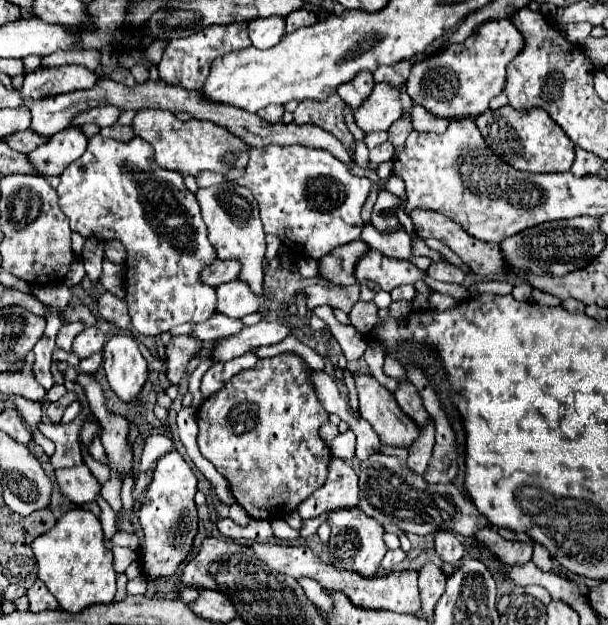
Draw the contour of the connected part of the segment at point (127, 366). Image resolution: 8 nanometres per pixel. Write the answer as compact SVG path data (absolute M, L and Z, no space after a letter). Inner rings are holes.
M128 333L112 335L106 341L102 355L102 367L114 393L122 401L136 401L148 375L148 365L138 349L138 341Z

